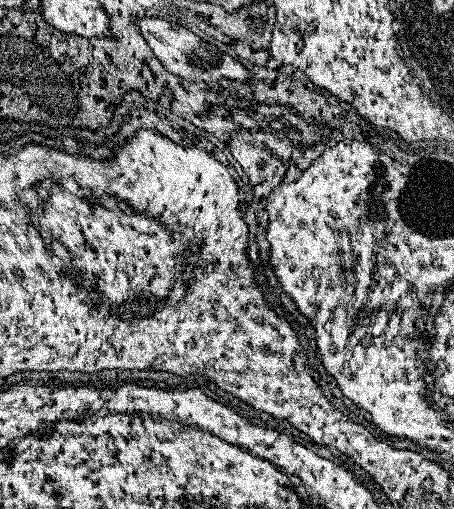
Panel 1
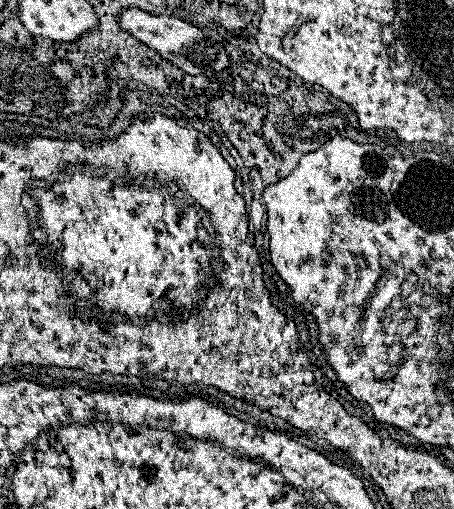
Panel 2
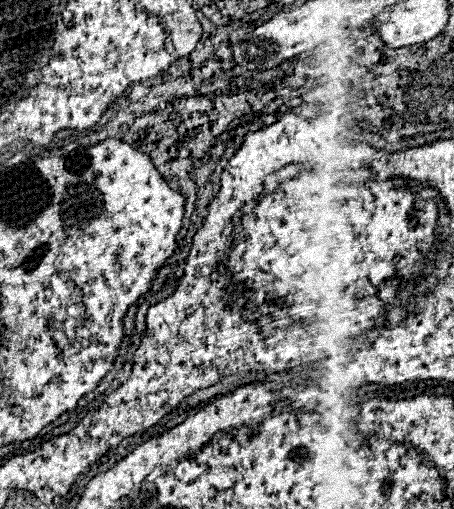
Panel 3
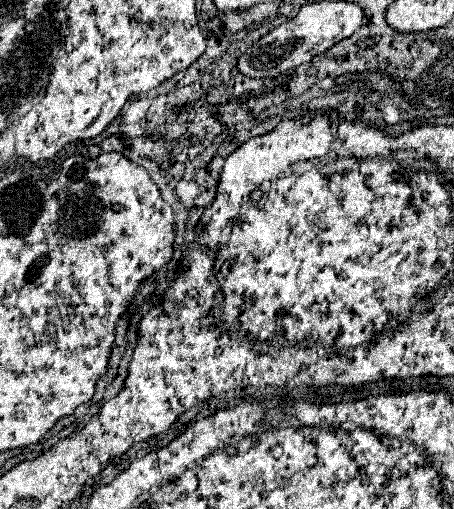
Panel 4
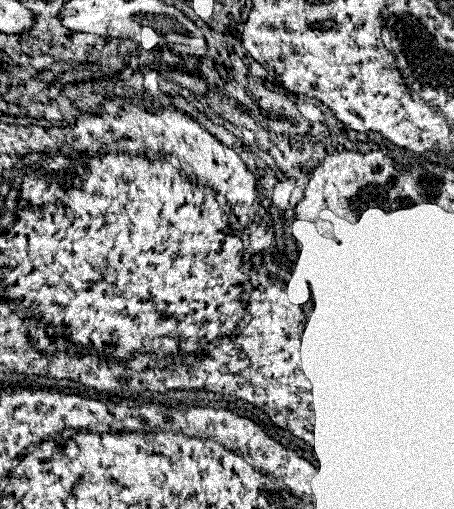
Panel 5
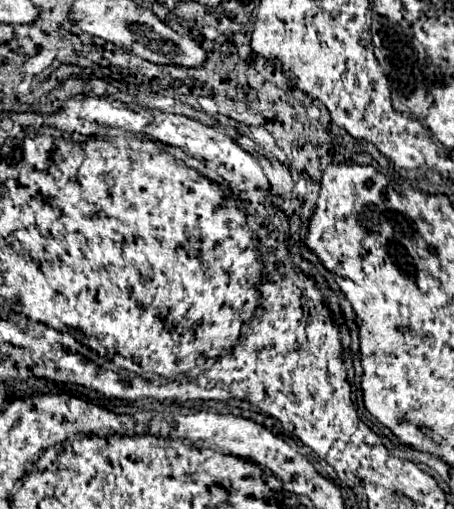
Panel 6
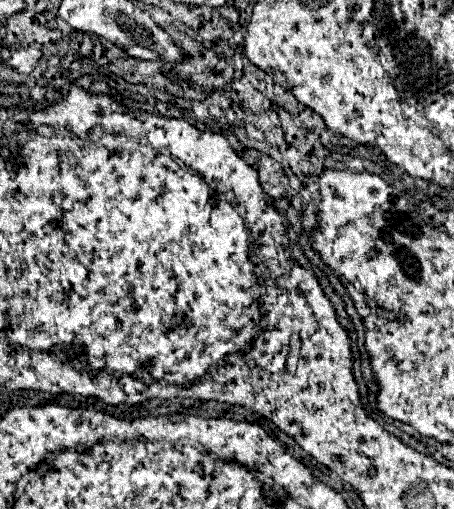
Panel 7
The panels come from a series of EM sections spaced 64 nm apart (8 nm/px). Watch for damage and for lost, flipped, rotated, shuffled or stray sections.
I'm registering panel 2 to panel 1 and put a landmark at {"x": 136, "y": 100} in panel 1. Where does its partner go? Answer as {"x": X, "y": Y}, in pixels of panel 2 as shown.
{"x": 144, "y": 95}

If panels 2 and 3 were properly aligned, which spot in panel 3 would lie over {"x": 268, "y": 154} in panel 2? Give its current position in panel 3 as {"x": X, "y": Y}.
{"x": 187, "y": 154}

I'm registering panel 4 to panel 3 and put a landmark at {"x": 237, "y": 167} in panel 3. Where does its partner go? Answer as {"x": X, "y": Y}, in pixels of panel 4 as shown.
{"x": 237, "y": 176}

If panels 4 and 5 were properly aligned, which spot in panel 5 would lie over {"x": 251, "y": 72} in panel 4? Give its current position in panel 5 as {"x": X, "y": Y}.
{"x": 200, "y": 53}

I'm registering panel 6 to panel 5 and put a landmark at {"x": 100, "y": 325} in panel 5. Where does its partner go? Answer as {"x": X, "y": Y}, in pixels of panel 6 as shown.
{"x": 109, "y": 327}

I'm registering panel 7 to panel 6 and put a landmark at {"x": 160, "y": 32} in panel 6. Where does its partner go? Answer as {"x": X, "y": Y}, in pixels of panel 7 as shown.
{"x": 157, "y": 33}

